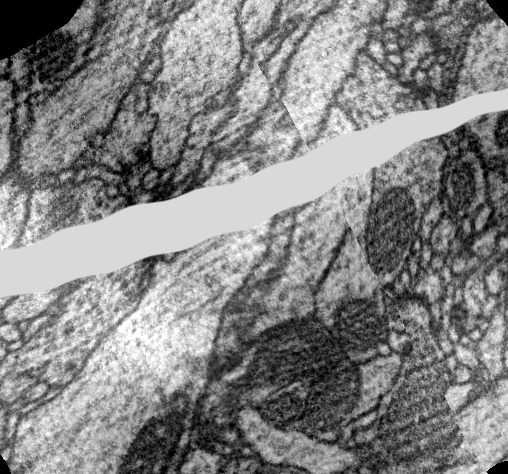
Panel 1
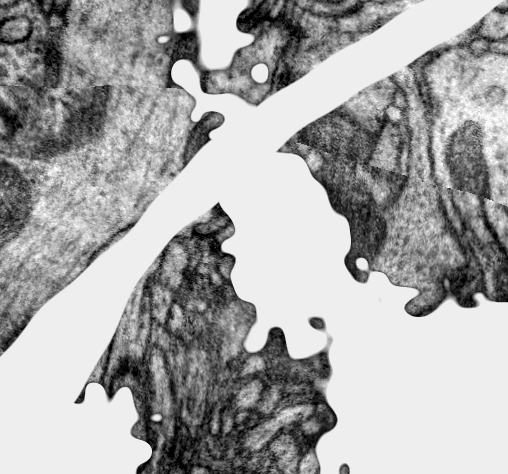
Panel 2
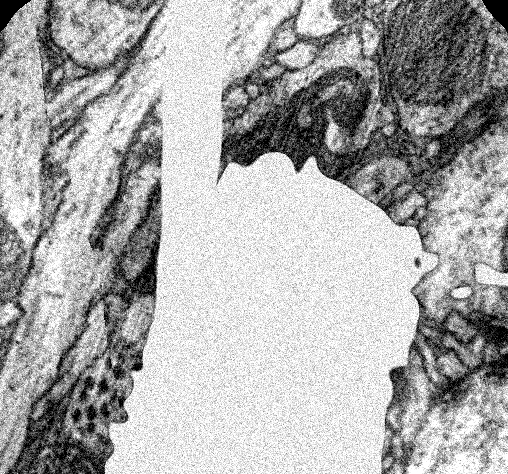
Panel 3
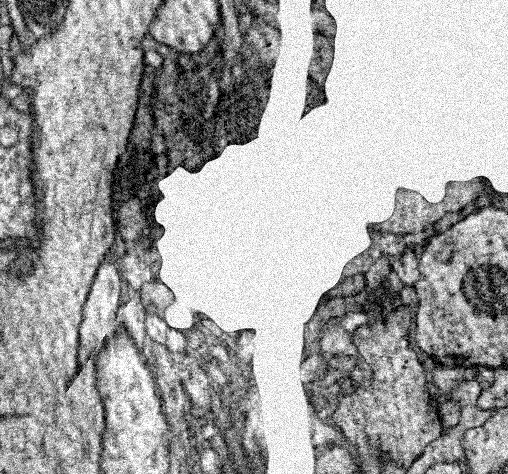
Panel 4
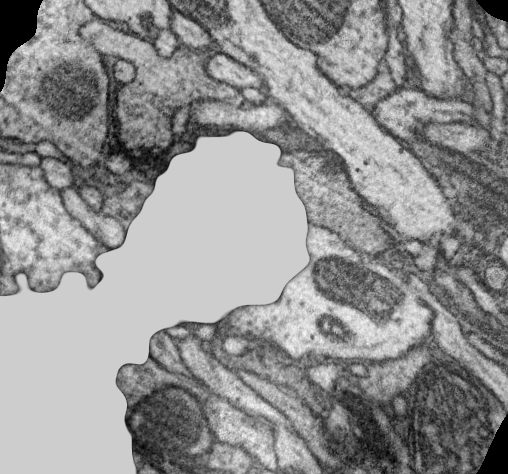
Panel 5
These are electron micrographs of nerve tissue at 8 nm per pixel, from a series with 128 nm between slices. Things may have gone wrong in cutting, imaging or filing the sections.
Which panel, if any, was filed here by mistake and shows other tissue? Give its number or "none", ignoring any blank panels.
1

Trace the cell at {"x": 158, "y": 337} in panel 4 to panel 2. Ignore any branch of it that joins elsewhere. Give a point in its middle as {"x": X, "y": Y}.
{"x": 163, "y": 300}

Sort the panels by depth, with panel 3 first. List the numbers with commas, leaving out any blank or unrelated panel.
3, 5, 2, 4

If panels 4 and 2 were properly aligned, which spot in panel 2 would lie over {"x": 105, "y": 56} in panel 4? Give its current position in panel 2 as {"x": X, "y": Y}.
{"x": 163, "y": 3}

